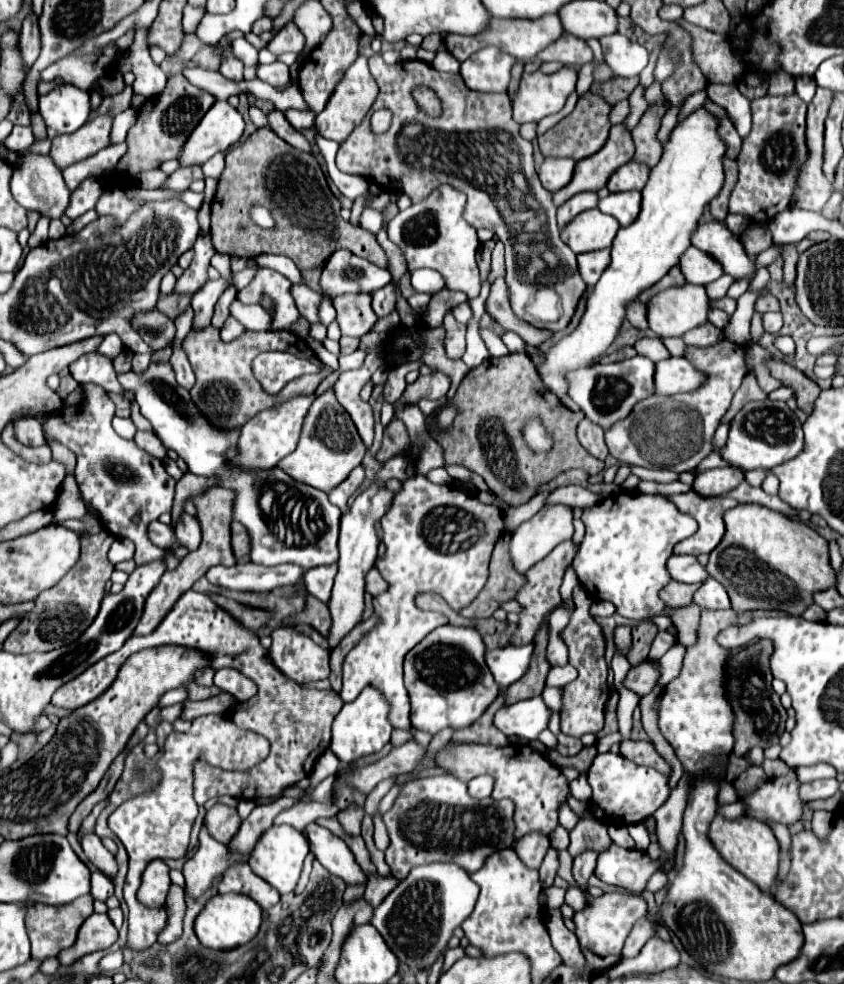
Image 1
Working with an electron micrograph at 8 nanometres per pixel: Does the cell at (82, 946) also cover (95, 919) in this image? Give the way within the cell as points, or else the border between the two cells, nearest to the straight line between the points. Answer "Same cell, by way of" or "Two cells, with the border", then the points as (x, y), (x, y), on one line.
Same cell, by way of (86, 933)

